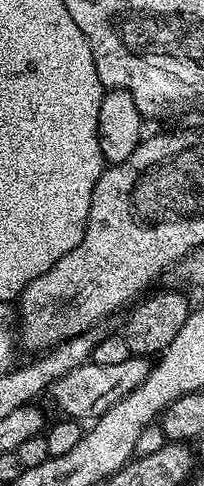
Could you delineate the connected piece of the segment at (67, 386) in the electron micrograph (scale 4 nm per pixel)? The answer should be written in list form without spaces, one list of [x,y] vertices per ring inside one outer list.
[[[130,355],[127,362],[119,362],[115,366],[99,366],[92,362],[83,366],[75,366],[71,374],[63,374],[53,383],[51,397],[62,417],[78,422],[96,421],[115,402],[119,402],[127,394],[131,394],[147,378],[151,364],[148,359]]]

